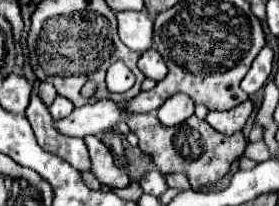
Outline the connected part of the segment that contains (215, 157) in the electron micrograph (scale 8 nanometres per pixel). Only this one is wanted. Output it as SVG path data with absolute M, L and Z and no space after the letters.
M131 114L127 118L127 126L131 128L131 132L137 134L141 152L151 156L153 164L163 174L173 174L173 172L185 174L193 190L217 184L231 170L231 164L239 156L243 156L245 146L247 146L243 132L235 132L233 136L219 134L205 120L199 120L197 116L187 118L179 126L167 128L151 114Z

